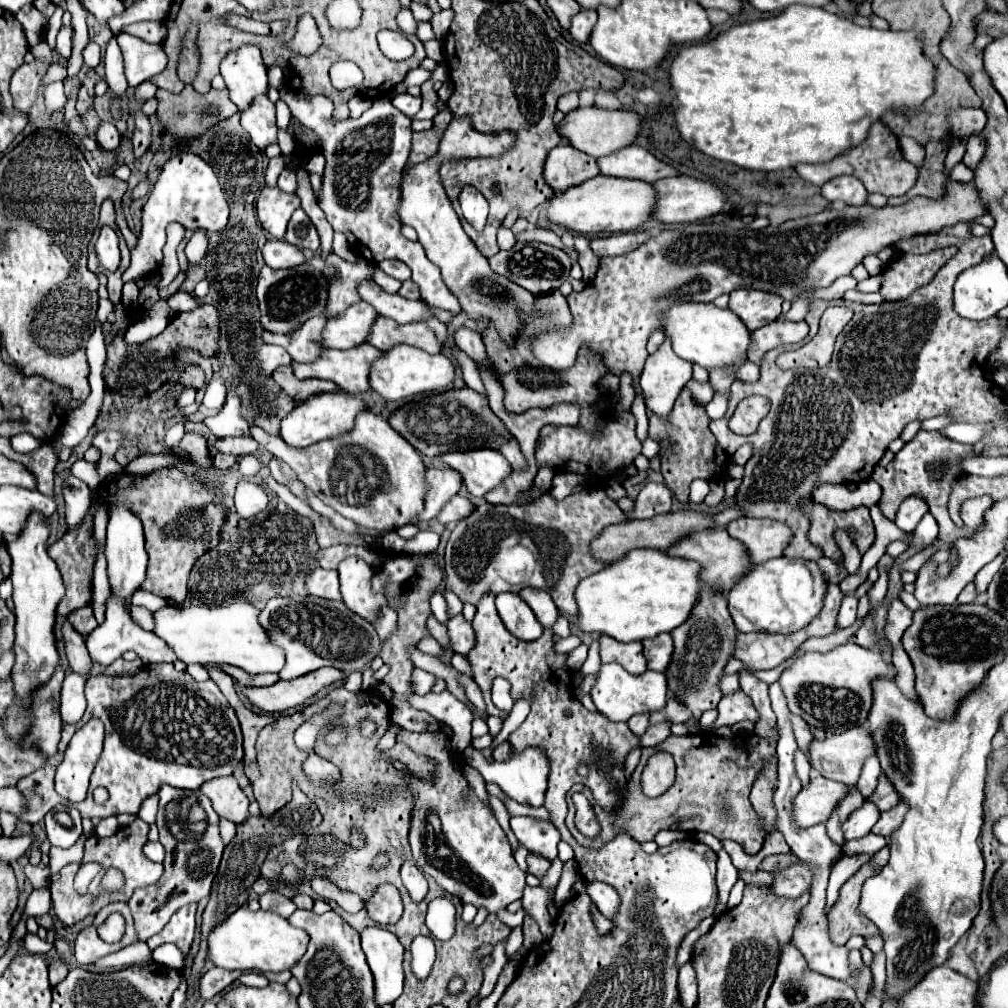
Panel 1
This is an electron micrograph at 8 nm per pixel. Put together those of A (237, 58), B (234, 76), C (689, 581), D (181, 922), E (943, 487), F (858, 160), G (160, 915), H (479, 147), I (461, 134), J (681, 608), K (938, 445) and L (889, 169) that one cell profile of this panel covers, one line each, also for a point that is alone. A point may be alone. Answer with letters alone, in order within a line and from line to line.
A B
C J
D
E K
F L
G
H I

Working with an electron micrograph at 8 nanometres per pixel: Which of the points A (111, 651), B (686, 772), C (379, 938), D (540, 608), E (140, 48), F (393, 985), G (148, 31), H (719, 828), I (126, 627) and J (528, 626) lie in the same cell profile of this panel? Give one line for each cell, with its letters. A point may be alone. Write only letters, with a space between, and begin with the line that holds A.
A I
B H
C F
D
E
G
J

